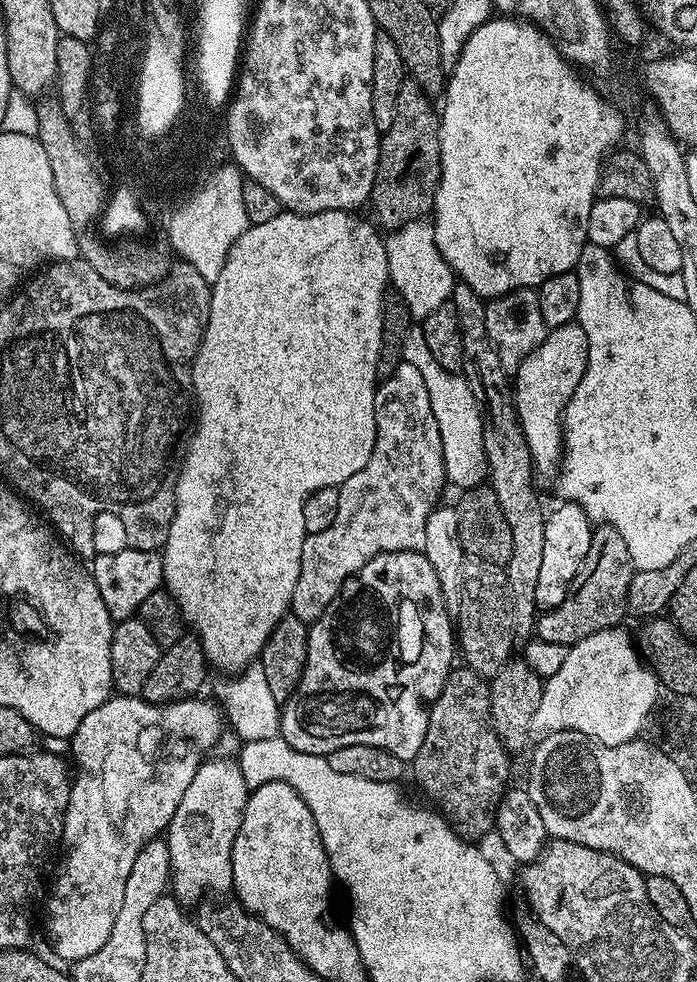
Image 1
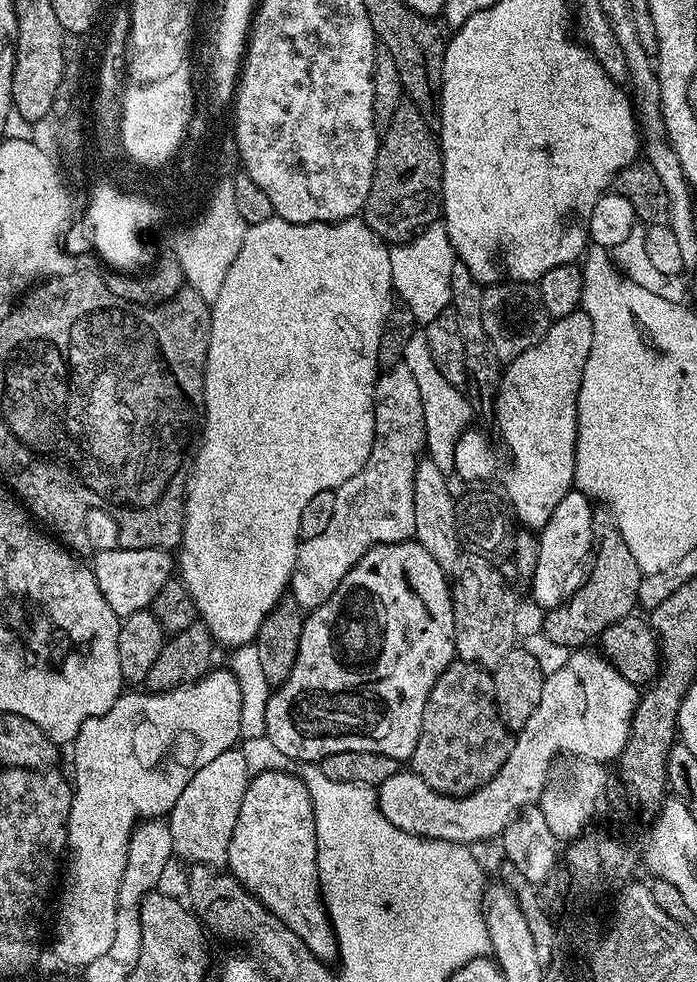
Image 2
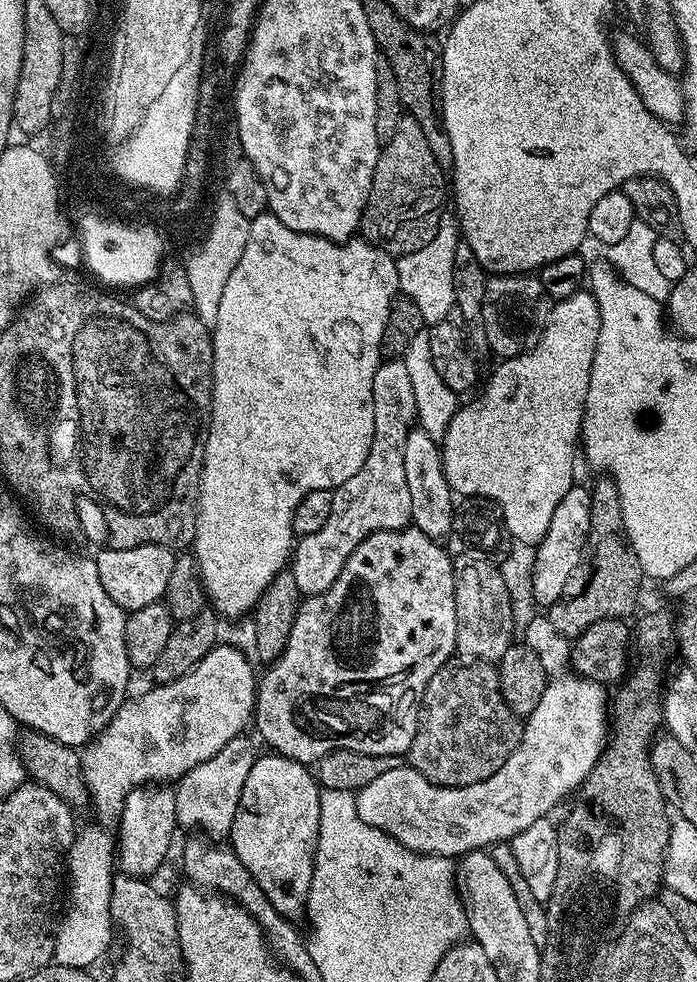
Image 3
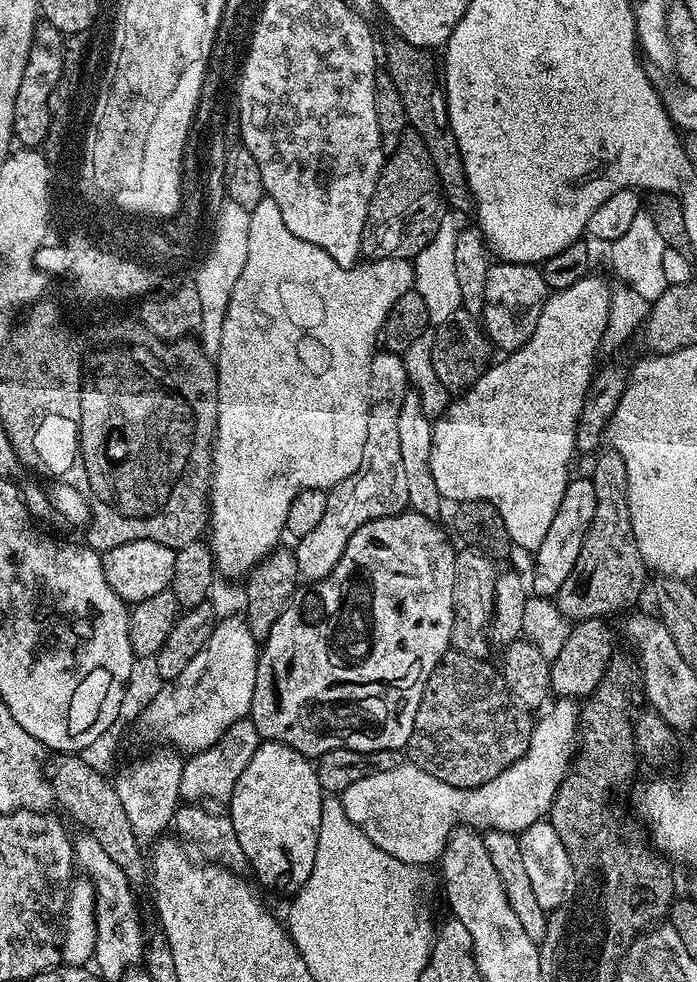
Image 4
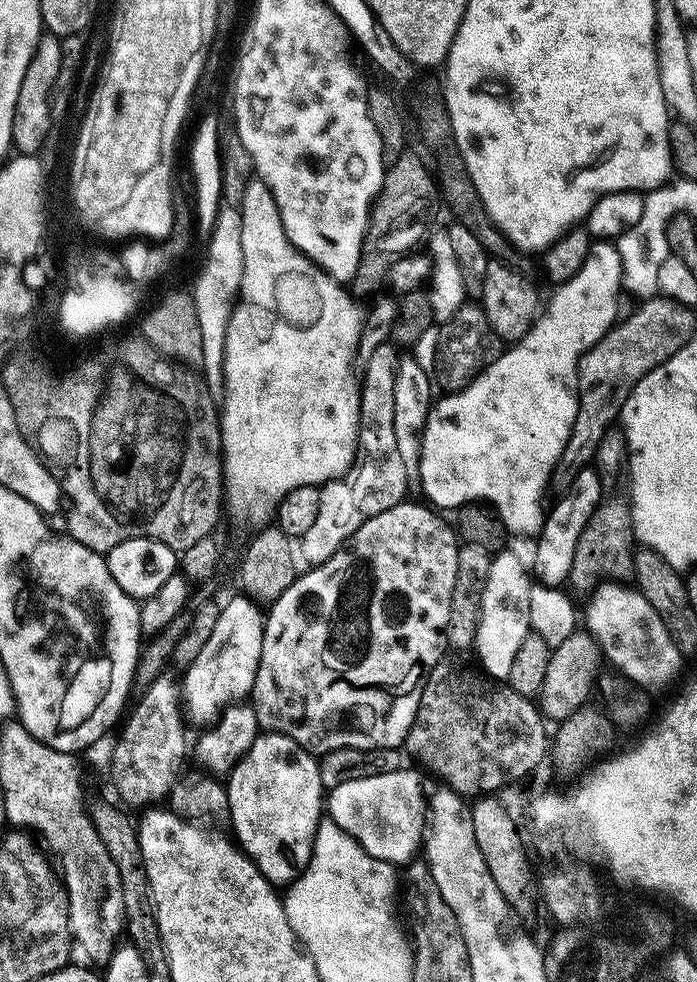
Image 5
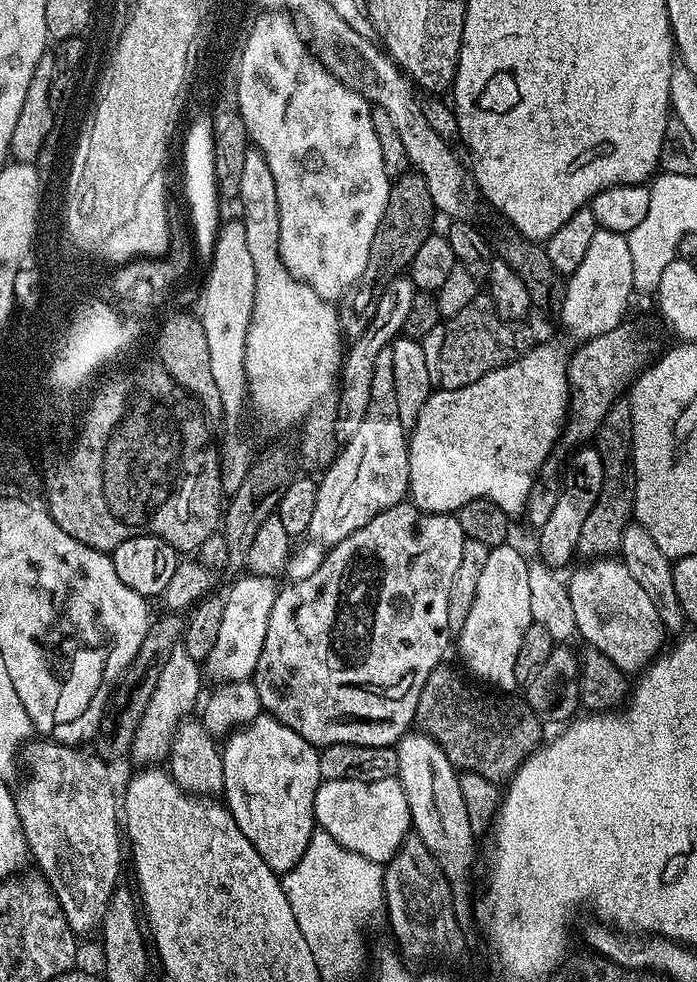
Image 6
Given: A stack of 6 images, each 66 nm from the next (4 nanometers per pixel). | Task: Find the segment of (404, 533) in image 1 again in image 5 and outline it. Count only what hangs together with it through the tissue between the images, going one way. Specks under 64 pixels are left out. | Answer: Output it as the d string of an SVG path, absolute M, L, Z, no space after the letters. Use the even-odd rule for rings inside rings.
M387 342L378 346L374 354L363 363L362 385L360 389L360 447L358 459L349 472L339 476L337 480L330 480L320 488L320 503L318 514L310 530L299 537L298 552L305 565L315 566L326 562L338 551L339 548L350 539L354 530L362 526L374 514L382 514L382 510L390 510L390 506L405 503L410 487L410 481L406 474L406 466L402 463L402 457L398 451L398 441L394 438L394 380L396 378L396 361L398 359L397 345Z

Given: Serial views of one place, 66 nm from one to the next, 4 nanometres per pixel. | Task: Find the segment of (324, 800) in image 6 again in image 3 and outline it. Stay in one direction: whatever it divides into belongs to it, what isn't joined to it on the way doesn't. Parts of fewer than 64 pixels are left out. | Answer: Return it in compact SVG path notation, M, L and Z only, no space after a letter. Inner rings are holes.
M575 674L549 679L538 706L534 706L532 713L523 721L524 733L519 746L510 758L506 758L506 762L502 762L502 770L482 782L461 788L439 788L410 766L386 770L386 774L374 778L370 786L355 793L356 809L362 822L382 830L411 852L426 856L459 858L465 852L484 850L511 841L512 837L526 830L526 826L534 826L534 822L545 819L548 811L567 792L575 793L604 753L604 745L610 735L610 696L604 693L604 688L603 683Z

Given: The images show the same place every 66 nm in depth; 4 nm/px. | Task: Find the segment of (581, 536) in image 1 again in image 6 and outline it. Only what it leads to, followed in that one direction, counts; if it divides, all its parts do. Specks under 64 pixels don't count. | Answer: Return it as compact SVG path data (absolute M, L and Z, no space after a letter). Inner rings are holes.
M581 446L569 456L566 471L562 477L564 489L554 505L554 511L546 521L546 526L538 530L540 536L539 559L548 567L557 570L563 569L563 564L571 565L572 556L577 555L578 534L582 534L582 526L586 523L586 514L594 510L594 502L602 490L602 458L595 446Z

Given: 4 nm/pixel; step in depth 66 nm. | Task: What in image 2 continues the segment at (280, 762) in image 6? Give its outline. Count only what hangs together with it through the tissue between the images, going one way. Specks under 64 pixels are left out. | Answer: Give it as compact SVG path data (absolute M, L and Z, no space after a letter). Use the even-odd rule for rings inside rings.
M291 771L255 773L249 779L248 789L243 795L241 810L238 811L238 822L234 825L234 834L230 838L229 852L226 868L236 881L243 884L270 914L274 914L306 946L319 960L332 962L337 959L336 935L332 930L332 924L328 920L328 911L324 909L324 902L320 898L320 879L316 869L316 823L314 822L314 810L310 802L310 794L306 786L300 781L299 775Z

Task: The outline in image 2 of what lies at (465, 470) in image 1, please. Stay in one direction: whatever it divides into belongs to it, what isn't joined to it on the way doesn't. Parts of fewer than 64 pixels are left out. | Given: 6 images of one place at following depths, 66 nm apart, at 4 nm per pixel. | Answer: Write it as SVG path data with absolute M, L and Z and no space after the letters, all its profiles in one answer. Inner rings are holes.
M414 338L406 342L403 364L408 367L410 374L414 374L414 382L418 382L418 390L422 394L422 414L426 418L427 455L446 474L454 468L454 450L458 438L469 427L472 420L472 404L463 395L461 389L455 388L434 366L434 358L430 358L430 350L423 339Z

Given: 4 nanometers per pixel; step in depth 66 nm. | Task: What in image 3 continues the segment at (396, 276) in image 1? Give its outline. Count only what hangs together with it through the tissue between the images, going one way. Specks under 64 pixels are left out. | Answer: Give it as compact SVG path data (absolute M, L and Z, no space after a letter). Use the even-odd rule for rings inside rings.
M445 210L440 214L440 225L434 238L430 238L422 250L414 250L397 259L400 292L407 300L414 302L414 306L418 306L418 314L422 314L425 325L437 324L455 309L454 250L461 242L458 221L451 211Z

